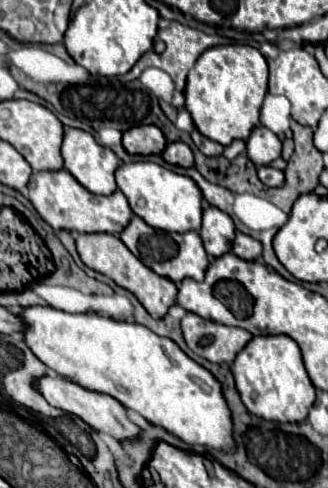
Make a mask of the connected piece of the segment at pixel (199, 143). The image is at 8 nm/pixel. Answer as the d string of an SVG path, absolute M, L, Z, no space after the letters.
M197 130L191 132L191 138L195 142L195 146L205 154L205 156L219 156L223 152L223 146L219 142L213 142L209 138L205 138L203 134L199 134Z

